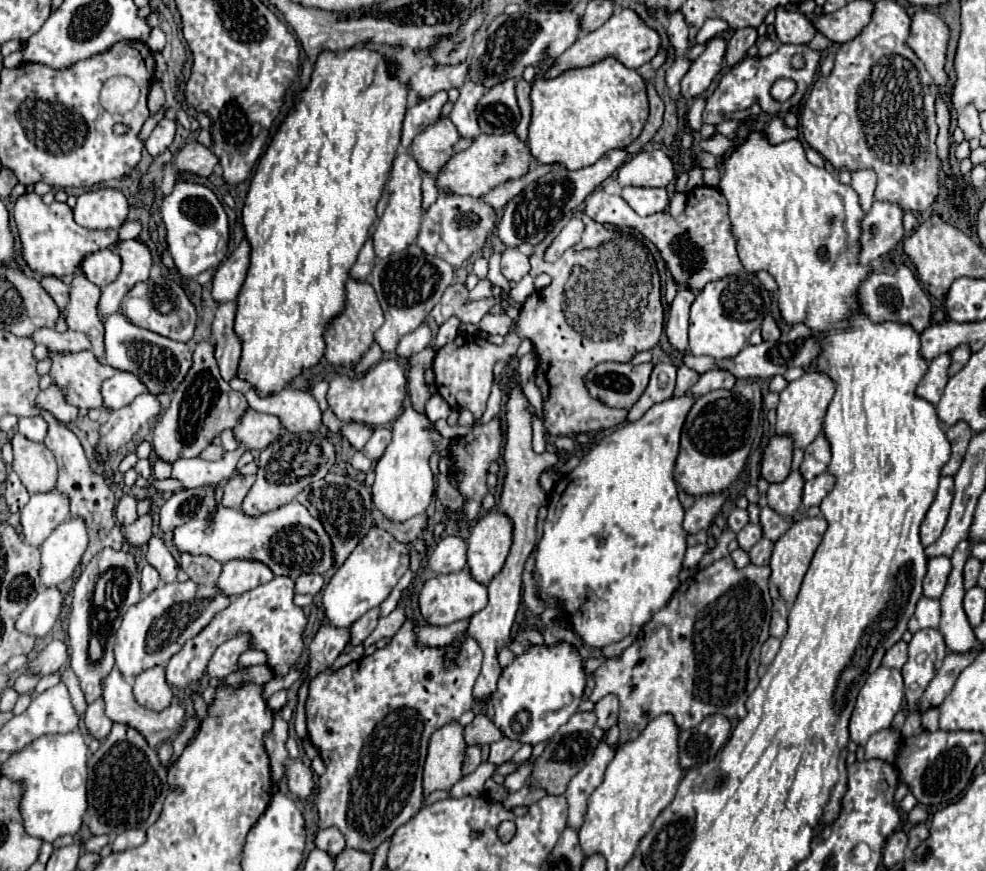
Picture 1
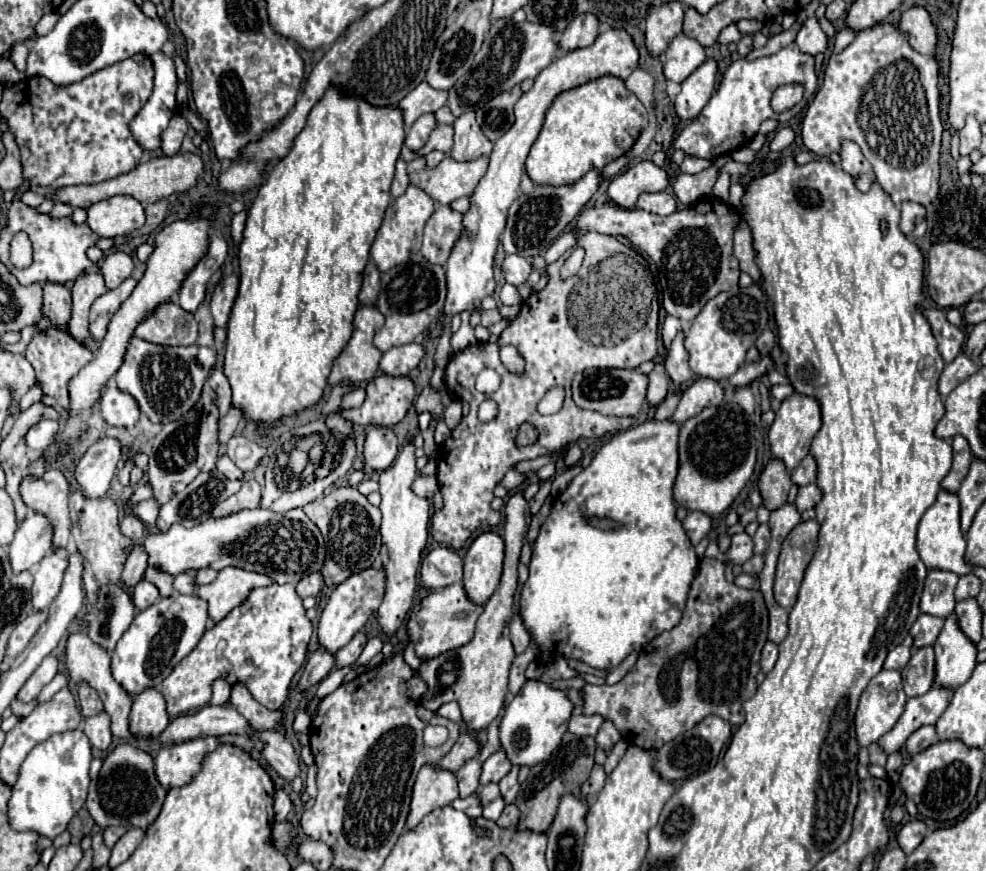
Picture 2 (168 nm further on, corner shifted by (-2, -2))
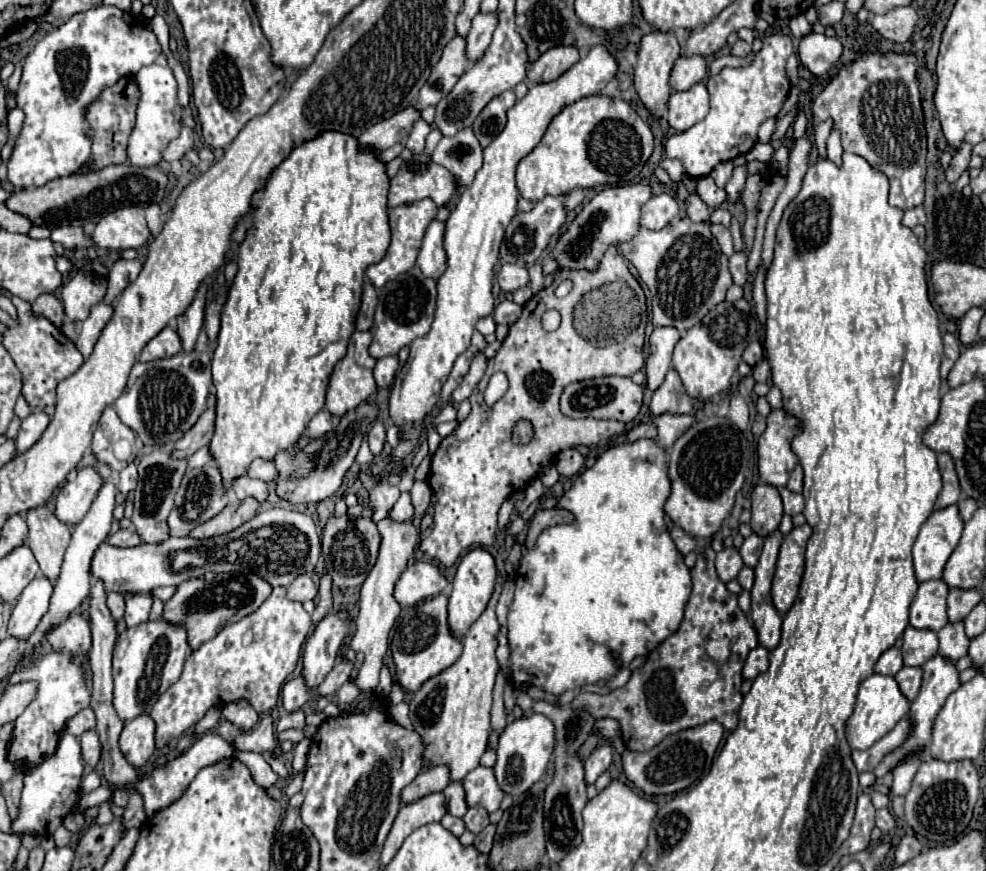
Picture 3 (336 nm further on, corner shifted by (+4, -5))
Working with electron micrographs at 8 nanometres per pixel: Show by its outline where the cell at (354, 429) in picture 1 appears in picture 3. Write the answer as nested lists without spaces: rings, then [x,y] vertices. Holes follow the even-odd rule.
[[[322,409],[322,411],[316,413],[316,417],[310,421],[308,431],[310,431],[310,437],[320,437],[320,435],[332,431],[336,425],[338,425],[338,417],[334,417],[330,411]]]

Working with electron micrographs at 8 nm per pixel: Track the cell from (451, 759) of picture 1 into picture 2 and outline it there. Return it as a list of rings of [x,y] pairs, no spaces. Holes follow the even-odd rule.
[[[424,766],[412,788],[412,802],[406,828],[416,828],[420,820],[432,812],[432,808],[442,808],[452,804],[458,798],[456,776],[446,770],[438,770],[436,766]]]

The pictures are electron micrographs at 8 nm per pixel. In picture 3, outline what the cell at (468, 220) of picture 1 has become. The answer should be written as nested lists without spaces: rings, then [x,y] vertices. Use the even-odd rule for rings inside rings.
[[[434,219],[424,233],[422,239],[422,249],[418,253],[416,265],[422,269],[424,275],[430,275],[432,279],[438,279],[442,271],[446,269],[446,253],[442,247],[444,241],[444,223]]]

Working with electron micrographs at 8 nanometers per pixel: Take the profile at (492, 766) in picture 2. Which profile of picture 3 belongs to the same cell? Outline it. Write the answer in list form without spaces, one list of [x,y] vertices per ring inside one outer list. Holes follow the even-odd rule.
[[[478,765],[474,771],[470,771],[466,775],[464,789],[466,789],[468,805],[482,805],[488,813],[496,811],[504,797],[502,789],[498,787],[498,781],[494,777],[494,771],[490,767],[482,767],[482,765]]]

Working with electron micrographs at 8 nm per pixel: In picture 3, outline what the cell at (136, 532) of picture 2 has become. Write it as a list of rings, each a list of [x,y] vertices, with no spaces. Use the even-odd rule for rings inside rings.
[[[118,529],[114,535],[108,537],[108,543],[114,547],[136,547],[142,543],[142,539],[134,529]]]

